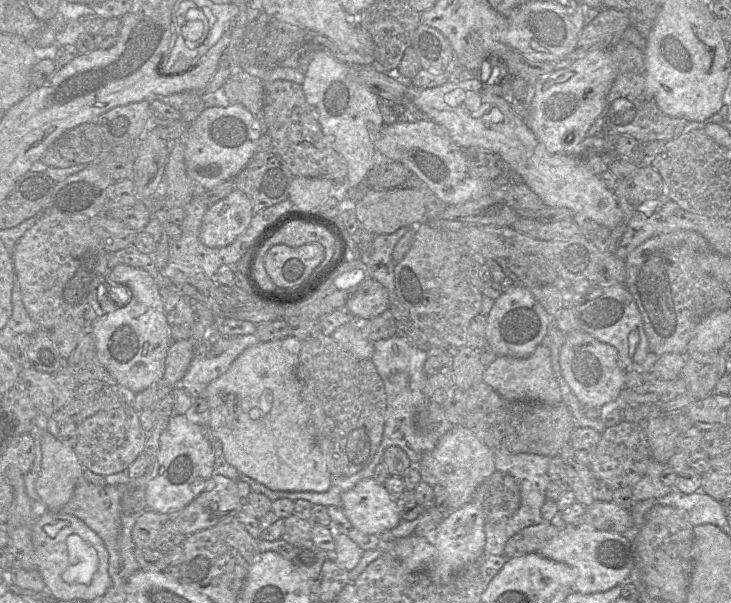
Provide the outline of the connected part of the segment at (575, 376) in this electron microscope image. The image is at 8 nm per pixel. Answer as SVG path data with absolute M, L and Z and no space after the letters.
M584 332L566 334L560 352L560 369L571 391L584 407L601 408L616 402L625 387L626 369L621 366L616 348Z

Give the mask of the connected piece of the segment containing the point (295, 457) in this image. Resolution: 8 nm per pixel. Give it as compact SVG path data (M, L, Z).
M289 335L246 348L224 374L209 383L205 399L210 411L210 427L221 441L226 461L239 473L271 490L325 492L331 486L332 475L316 443L315 424L296 375L301 342Z

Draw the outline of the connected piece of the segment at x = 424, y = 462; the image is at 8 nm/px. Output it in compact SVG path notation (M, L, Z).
M464 425L453 426L438 441L435 448L424 454L418 464L422 480L431 486L441 484L447 491L447 498L444 506L448 510L456 510L470 502L477 487L495 471L494 452L483 444L477 436Z

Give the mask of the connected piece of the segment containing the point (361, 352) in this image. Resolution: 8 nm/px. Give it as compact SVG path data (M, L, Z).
M355 317L351 322L338 327L331 337L346 351L359 357L371 359L374 344L361 335L360 329L367 323L367 319Z

